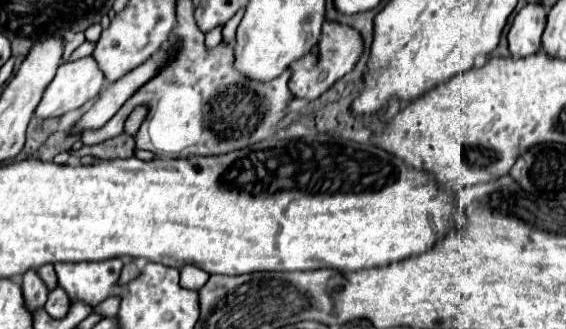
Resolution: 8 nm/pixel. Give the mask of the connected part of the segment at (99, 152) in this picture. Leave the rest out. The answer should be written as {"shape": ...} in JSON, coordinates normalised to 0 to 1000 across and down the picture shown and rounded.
{"shape":[[[205,416],[170,447],[145,447],[140,456],[122,459],[131,477],[163,471],[170,483],[226,483],[237,465],[240,465],[240,435],[233,429],[233,416]]]}

